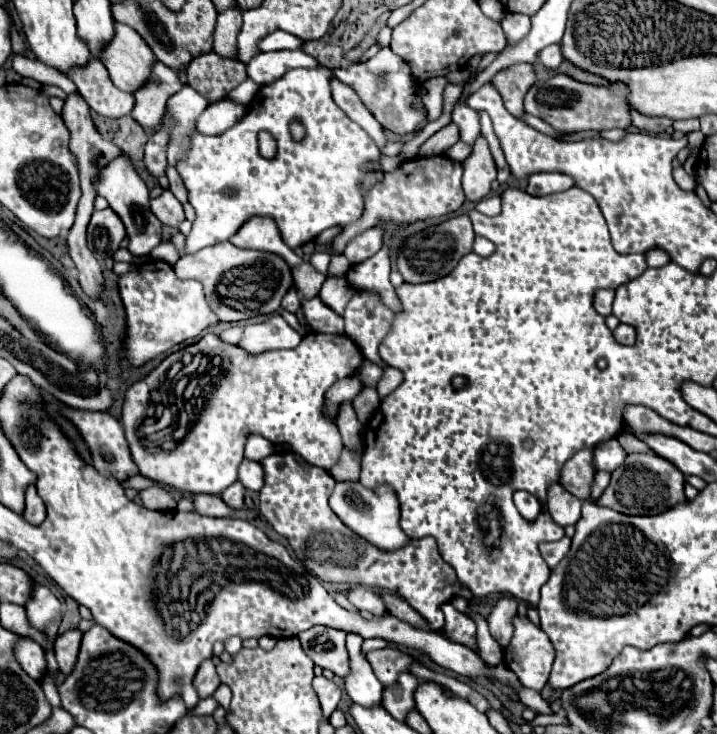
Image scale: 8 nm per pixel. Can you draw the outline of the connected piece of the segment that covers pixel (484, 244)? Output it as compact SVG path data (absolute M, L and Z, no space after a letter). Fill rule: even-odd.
M475 236L473 240L473 252L475 254L493 254L495 250L495 244L483 236Z

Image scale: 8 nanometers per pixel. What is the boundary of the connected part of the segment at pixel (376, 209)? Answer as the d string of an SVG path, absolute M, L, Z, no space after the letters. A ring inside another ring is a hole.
M445 154L431 156L431 158L413 158L405 162L395 172L387 172L383 180L379 180L367 194L365 194L365 212L363 216L345 226L335 240L331 242L331 248L335 254L341 254L349 240L359 236L361 232L373 228L377 220L395 220L395 222L417 222L427 218L439 218L449 212L459 210L459 206L465 202L465 194L461 188L461 174L463 168L459 162L447 158Z

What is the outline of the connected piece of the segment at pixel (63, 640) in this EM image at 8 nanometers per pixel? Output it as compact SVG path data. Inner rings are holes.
M67 630L55 638L53 650L55 650L55 658L63 674L69 674L73 670L73 664L77 662L79 648L81 648L81 636L83 636L81 630Z

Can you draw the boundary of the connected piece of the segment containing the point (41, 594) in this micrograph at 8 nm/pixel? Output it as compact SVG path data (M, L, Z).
M37 586L33 592L33 600L29 600L29 624L41 630L45 628L45 624L49 624L49 620L57 620L57 616L61 614L63 606L55 598L55 594L45 586Z

